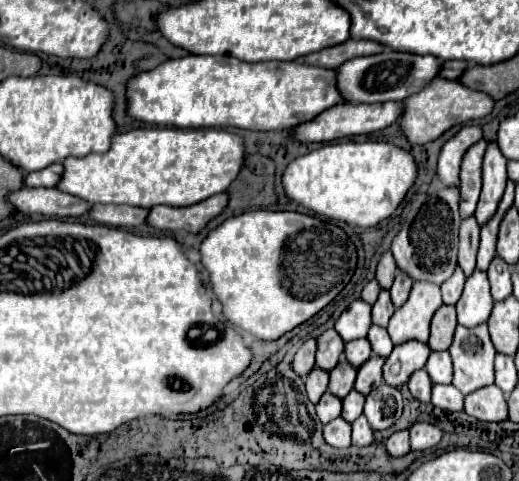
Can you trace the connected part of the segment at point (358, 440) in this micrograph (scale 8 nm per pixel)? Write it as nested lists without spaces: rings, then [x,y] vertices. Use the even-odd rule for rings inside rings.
[[[360,415],[354,423],[352,423],[352,445],[364,447],[370,445],[374,441],[374,431],[368,423],[368,419],[364,415]]]

